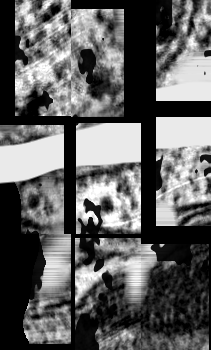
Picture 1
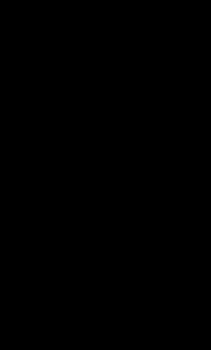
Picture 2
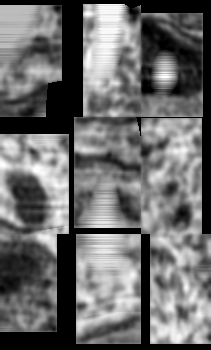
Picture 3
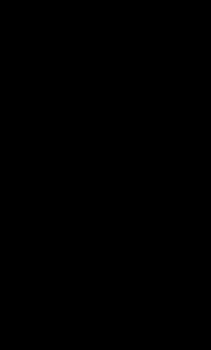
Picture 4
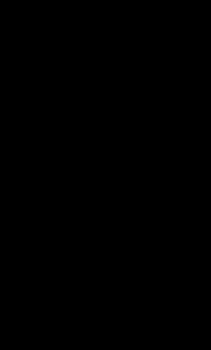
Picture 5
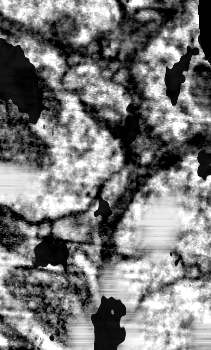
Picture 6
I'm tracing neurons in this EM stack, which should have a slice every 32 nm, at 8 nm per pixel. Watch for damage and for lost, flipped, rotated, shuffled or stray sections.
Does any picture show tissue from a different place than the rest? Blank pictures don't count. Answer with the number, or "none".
6

